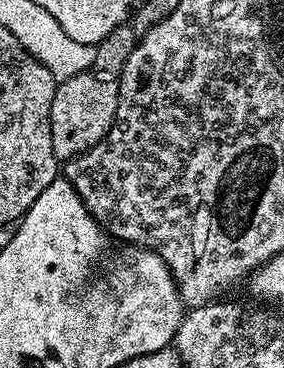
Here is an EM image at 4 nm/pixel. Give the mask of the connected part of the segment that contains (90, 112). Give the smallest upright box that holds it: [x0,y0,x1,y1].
[51,71,119,159]

